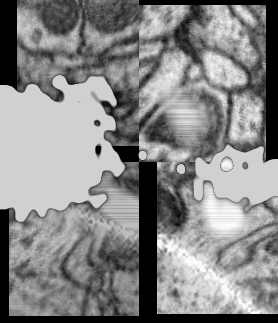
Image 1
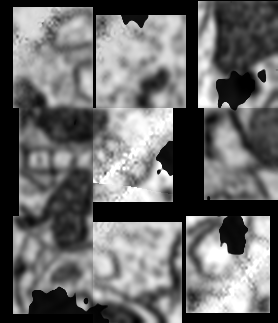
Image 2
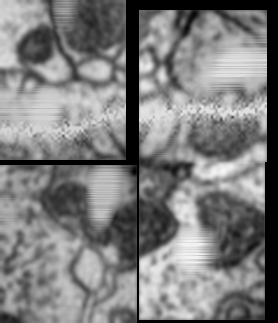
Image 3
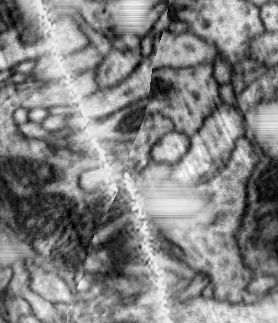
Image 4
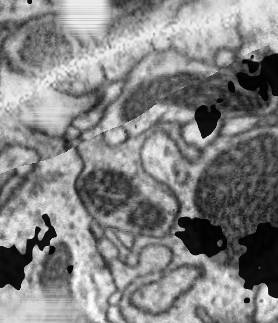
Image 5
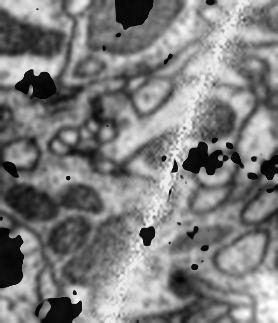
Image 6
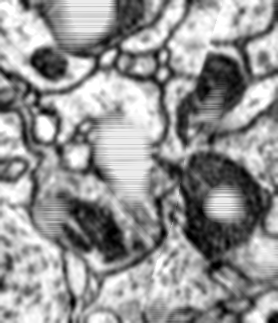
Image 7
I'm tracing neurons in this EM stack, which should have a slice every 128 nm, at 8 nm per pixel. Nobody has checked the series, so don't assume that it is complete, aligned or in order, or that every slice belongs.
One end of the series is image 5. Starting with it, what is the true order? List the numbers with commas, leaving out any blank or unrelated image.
5, 2, 7, 3, 1, 6, 4

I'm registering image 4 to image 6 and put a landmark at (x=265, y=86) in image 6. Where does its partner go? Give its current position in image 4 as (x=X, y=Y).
(x=236, y=53)

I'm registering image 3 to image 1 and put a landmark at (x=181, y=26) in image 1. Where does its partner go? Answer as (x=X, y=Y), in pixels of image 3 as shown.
(x=184, y=55)

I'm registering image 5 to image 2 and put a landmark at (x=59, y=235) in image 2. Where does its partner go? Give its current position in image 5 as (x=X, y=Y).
(x=128, y=220)

